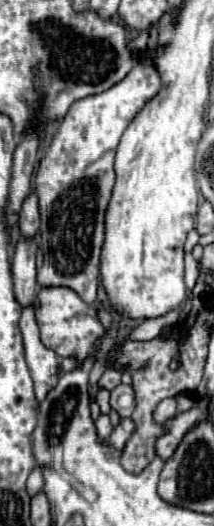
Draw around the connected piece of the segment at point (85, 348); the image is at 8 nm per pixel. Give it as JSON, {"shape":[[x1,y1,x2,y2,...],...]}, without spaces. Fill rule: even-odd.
{"shape":[[42,286,38,300,34,302,34,310,40,328,40,340,62,358,76,356,78,362,82,362,92,354,92,344,104,336,104,326,100,324,96,310,90,310,90,306,84,304,72,288]]}

